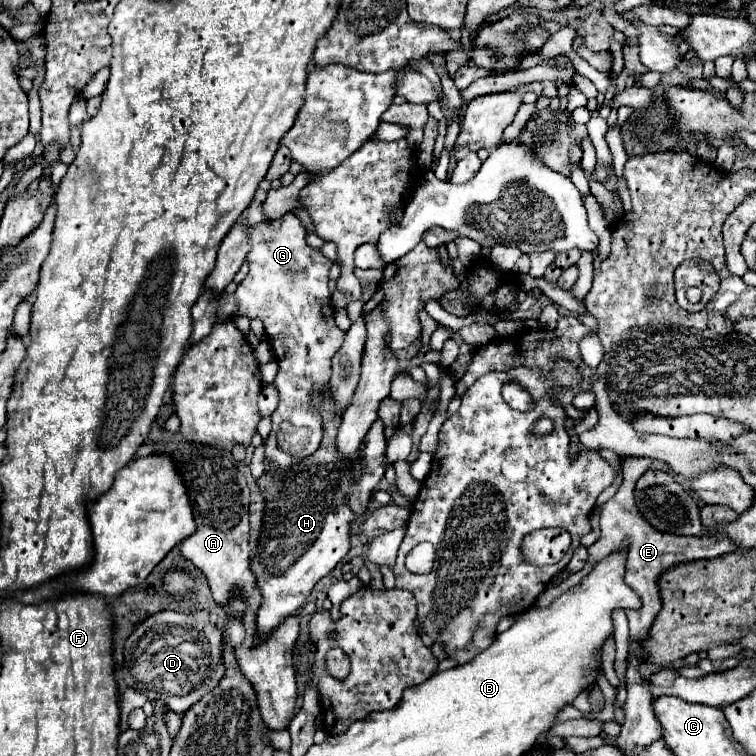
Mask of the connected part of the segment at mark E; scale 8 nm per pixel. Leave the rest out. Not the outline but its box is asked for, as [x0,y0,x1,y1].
[588,459,736,641]

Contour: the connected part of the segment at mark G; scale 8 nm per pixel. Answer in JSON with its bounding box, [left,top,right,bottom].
[218,215,346,473]

